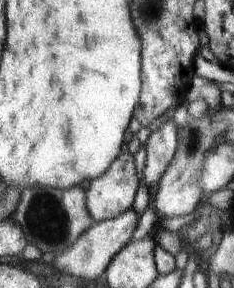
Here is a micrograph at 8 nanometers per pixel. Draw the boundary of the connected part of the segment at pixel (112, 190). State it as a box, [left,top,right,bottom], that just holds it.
[86,152,139,222]

